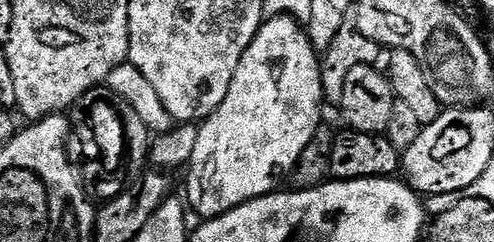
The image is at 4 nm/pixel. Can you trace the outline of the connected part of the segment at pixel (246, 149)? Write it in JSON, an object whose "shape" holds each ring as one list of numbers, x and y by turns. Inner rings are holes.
{"shape":[[270,16,263,21,257,36,252,40,252,44,247,48,240,60,240,68,236,68,236,76,232,76,232,84,228,88,228,96,224,96,220,108,216,108,216,112,209,114,198,129,196,152,192,152,192,160,188,167,188,173,190,175,186,178,186,194,184,193,184,198,188,203,189,209,193,213,195,210,199,214,199,219,209,220,219,218,221,214,227,214,232,208,236,208,240,204,262,198,266,194,275,193,281,187,278,185,285,178,287,181,293,175,296,164,304,152,304,148,308,148,308,144,314,141,316,135,319,133,318,125,322,122,322,108,324,109,324,66,321,61,318,63,318,59,320,59,320,54,310,42,307,31,304,29,301,21,287,16]]}

